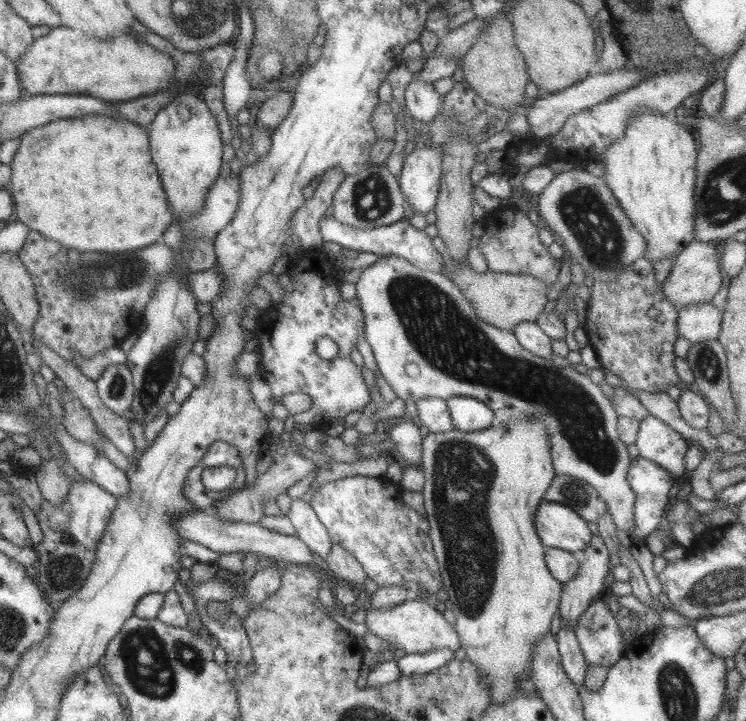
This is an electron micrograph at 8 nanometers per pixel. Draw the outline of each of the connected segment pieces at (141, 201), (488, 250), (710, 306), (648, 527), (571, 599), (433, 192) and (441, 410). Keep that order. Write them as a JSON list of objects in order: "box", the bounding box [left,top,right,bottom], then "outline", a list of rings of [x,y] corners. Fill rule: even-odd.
[{"box":[8,115,173,252],"outline":[[[81,115],[66,119],[52,120],[47,124],[32,128],[24,132],[17,140],[18,148],[9,163],[11,174],[8,185],[8,193],[14,203],[14,215],[16,221],[21,222],[30,230],[36,231],[41,236],[57,242],[67,249],[74,249],[79,252],[131,252],[137,248],[143,248],[161,240],[163,232],[173,224],[173,215],[167,203],[167,197],[163,193],[163,187],[155,172],[155,164],[151,162],[150,151],[148,150],[148,130],[132,123],[120,115],[113,118],[107,115]]]},{"box":[477,205,559,286],"outline":[[[505,205],[503,211],[487,213],[482,226],[483,232],[477,248],[485,258],[490,272],[533,276],[544,286],[551,286],[557,281],[559,262],[551,258],[547,247],[541,244],[538,238],[538,226],[530,222],[524,212]]]},{"box":[677,303,722,344],"outline":[[[697,303],[678,310],[677,336],[685,338],[690,344],[705,340],[715,340],[720,332],[722,310],[713,303]]]},{"box":[626,456,677,543],"outline":[[[640,456],[630,459],[628,472],[626,473],[627,483],[630,486],[631,492],[634,494],[633,505],[633,528],[632,534],[629,534],[632,542],[643,543],[643,540],[648,534],[651,534],[656,529],[661,516],[663,516],[664,508],[669,502],[669,488],[672,485],[677,485],[676,478],[671,477],[667,471],[660,466],[653,464],[649,460],[645,460]]]},{"box":[558,535,611,630],"outline":[[[595,535],[579,553],[580,565],[576,576],[562,583],[558,614],[571,630],[575,630],[577,619],[593,600],[607,592],[607,580],[611,566],[609,552],[601,537]]]},{"box":[399,143,443,220],"outline":[[[435,143],[415,148],[404,155],[399,173],[399,188],[407,202],[404,220],[413,212],[425,216],[434,210],[440,186],[443,153]]]},{"box":[414,397,454,432],"outline":[[[425,397],[417,399],[414,404],[419,422],[426,426],[429,431],[445,432],[454,429],[446,401],[442,398]]]}]

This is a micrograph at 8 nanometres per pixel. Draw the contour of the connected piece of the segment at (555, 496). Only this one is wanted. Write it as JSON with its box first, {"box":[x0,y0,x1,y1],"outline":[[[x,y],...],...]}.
{"box":[543,476,608,523],"outline":[[[569,476],[554,477],[543,495],[543,500],[567,506],[585,522],[596,523],[608,512],[605,502],[591,485]]]}

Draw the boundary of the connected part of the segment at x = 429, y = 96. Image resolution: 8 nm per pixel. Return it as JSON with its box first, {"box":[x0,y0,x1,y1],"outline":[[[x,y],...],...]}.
{"box":[404,79,441,122],"outline":[[[411,79],[404,90],[405,109],[409,116],[429,122],[439,111],[441,96],[430,82]]]}

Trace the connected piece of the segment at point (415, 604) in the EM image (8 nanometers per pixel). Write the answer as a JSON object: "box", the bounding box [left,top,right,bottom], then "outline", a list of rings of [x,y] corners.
{"box":[364,597,460,654],"outline":[[[410,597],[395,606],[381,610],[369,608],[364,623],[366,630],[371,634],[389,643],[391,648],[399,648],[407,654],[423,654],[442,648],[455,651],[460,647],[460,641],[452,624],[445,621],[443,613],[435,609],[433,602],[420,597]]]}

